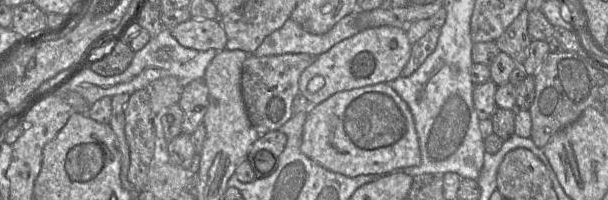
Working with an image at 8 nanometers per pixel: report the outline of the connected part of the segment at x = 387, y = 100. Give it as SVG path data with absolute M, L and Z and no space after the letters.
M388 83L337 92L311 106L300 150L321 167L348 177L403 172L404 168L421 163L413 115Z

